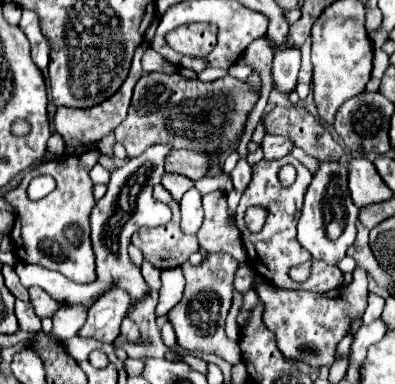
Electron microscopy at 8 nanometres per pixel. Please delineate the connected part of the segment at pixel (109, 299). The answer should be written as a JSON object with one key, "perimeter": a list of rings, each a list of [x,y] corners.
{"perimeter":[[[111,290],[109,296],[99,298],[95,306],[89,310],[89,318],[85,326],[79,330],[79,334],[103,342],[113,342],[119,336],[119,326],[121,320],[125,318],[129,302],[131,298],[125,290],[115,290],[115,292]]]}

